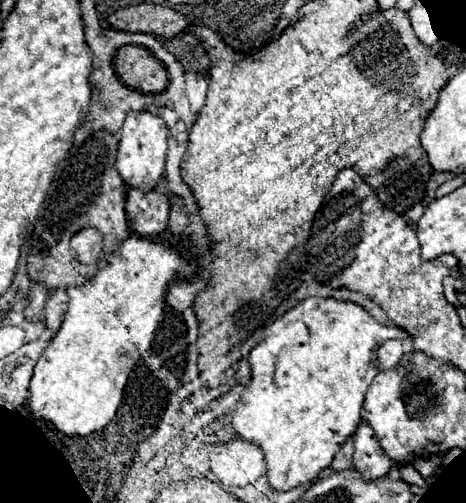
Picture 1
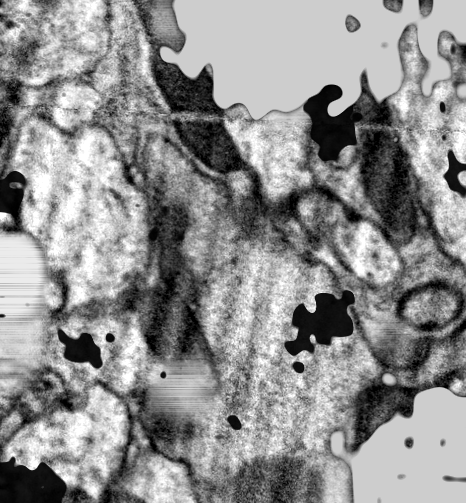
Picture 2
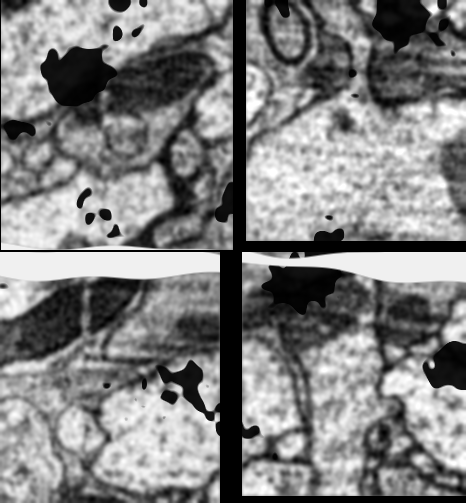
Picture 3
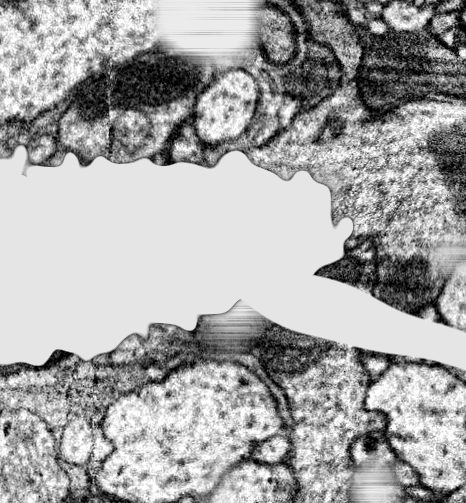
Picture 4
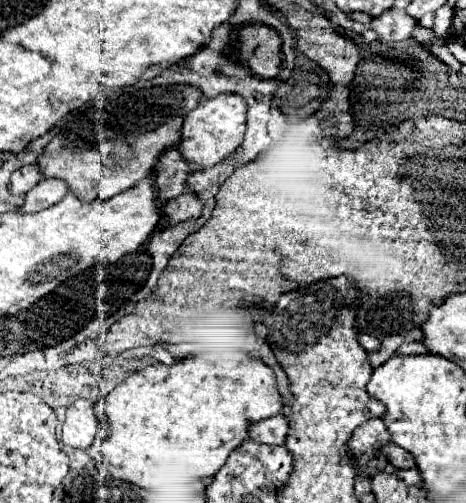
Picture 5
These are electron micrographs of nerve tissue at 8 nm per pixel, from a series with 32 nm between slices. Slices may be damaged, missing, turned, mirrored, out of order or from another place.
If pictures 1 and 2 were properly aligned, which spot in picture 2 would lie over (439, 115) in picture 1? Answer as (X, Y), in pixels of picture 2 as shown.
(191, 495)

